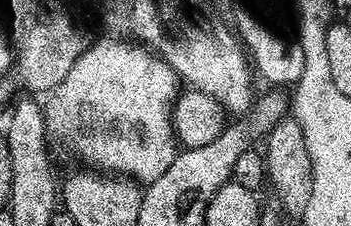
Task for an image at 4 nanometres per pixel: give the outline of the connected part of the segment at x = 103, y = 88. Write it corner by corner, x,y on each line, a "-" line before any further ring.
103,36
103,39
93,41
68,75
50,91
47,99
51,99
45,102
47,133
52,139
68,142
85,161
92,162
95,165
92,167
100,171
114,172
139,184
150,184
173,164
177,153
172,106
180,90
174,70
151,50
131,40

